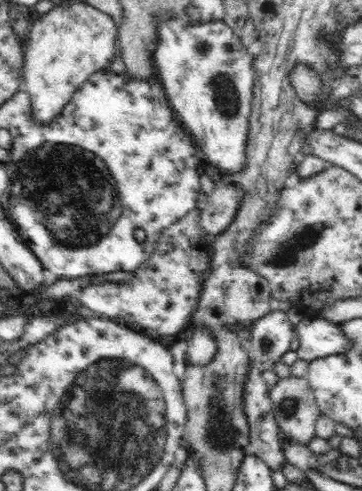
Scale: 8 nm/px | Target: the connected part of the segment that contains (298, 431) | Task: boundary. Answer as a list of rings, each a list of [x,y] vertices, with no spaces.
[[[289,375],[276,379],[269,397],[282,438],[307,446],[316,436],[317,419],[322,412],[306,378]]]

